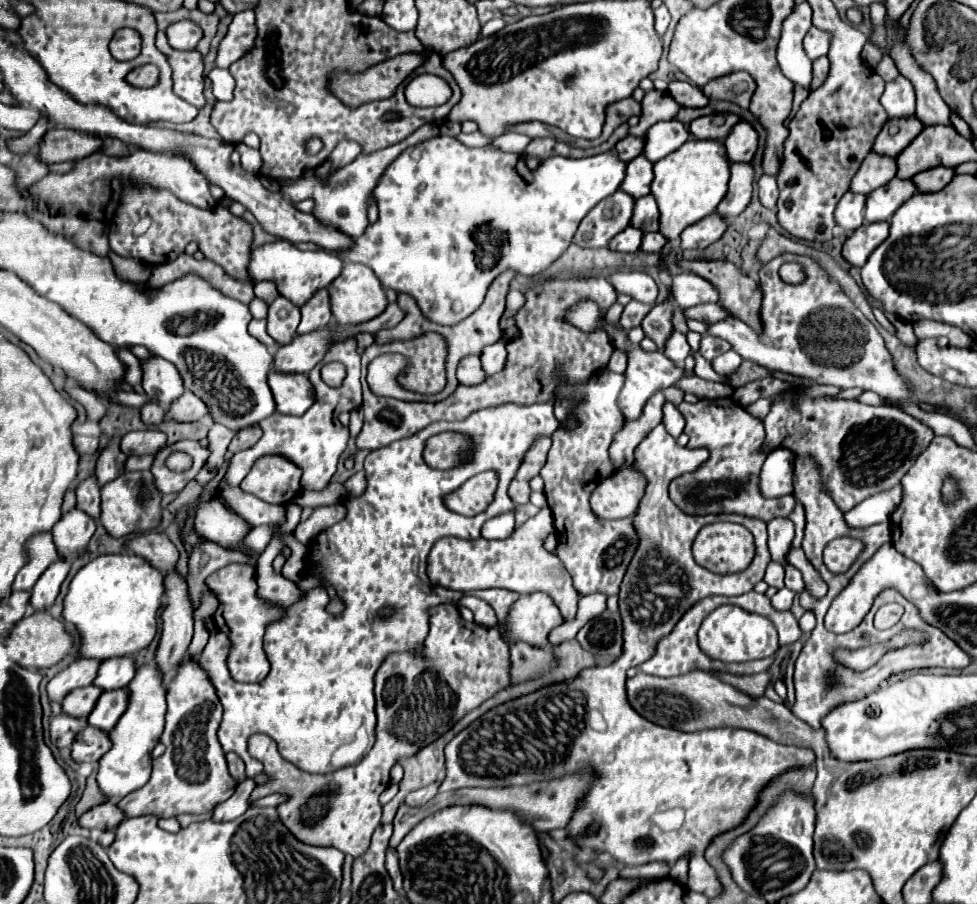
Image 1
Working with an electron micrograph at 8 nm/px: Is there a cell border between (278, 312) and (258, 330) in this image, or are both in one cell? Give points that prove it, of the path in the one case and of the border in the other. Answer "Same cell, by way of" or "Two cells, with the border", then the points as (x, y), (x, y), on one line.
Two cells, with the border (267, 319), (268, 334), (276, 341), (276, 344), (279, 347)

